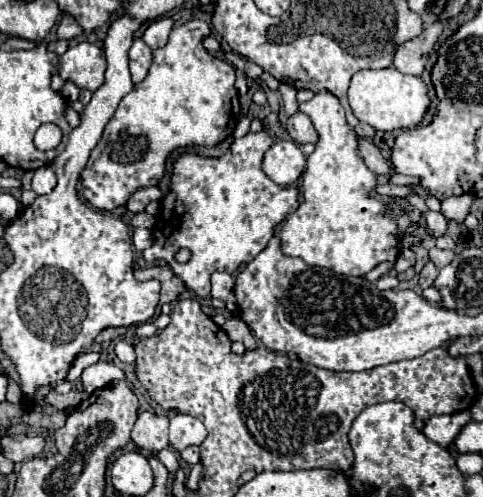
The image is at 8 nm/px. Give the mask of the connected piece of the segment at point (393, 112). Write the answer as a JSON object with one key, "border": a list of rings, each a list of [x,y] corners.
{"border":[[[394,66],[384,68],[384,70],[356,72],[348,88],[348,102],[354,110],[354,116],[360,122],[366,122],[372,128],[382,130],[382,132],[414,128],[424,120],[430,108],[428,86],[424,84],[424,80],[420,76],[406,76],[398,72]]]}

